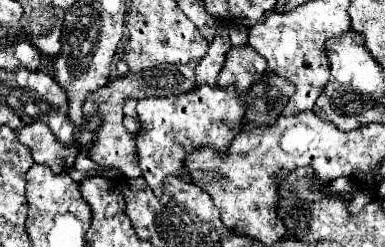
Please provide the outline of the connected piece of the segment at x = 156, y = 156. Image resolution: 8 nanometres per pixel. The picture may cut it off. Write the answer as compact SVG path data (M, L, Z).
M203 87L191 89L173 97L147 97L137 101L137 117L141 131L137 133L139 163L143 177L157 197L163 193L163 181L169 175L189 179L189 173L183 167L185 157L201 147L213 147L225 151L231 139L243 131L245 117L245 99L235 93L233 87Z

